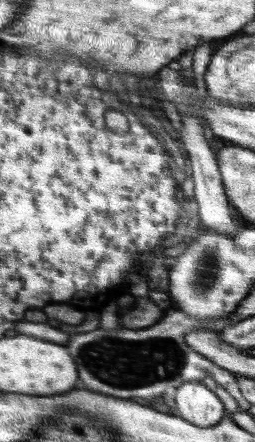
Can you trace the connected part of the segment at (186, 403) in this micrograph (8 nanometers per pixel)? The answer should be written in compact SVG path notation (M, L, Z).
M187 381L177 387L177 416L195 426L213 426L227 416L223 402L202 381Z

